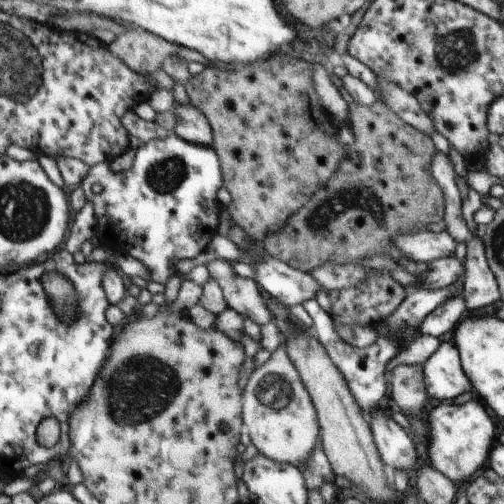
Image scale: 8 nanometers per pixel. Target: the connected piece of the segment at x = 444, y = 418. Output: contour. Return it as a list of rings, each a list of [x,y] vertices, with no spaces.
[[[476,397],[464,404],[435,405],[427,416],[428,436],[426,455],[430,464],[435,464],[443,476],[451,476],[451,481],[469,478],[475,470],[483,466],[490,454],[493,442],[493,424],[483,409],[483,403]]]

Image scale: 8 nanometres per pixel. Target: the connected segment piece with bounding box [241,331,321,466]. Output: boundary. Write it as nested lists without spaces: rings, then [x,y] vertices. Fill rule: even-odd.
[[[279,331],[279,346],[267,362],[252,370],[241,396],[242,417],[250,442],[258,453],[278,463],[297,466],[299,462],[311,460],[310,454],[321,428],[317,408],[286,355],[285,341],[284,334]]]

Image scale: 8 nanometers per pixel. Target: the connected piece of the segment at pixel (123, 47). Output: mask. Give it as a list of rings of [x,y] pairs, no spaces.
[[[137,27],[117,35],[108,48],[127,68],[147,74],[158,70],[167,54],[177,50],[175,44],[163,39]]]

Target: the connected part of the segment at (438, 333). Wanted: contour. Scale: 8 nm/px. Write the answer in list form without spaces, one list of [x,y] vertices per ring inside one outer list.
[[[461,295],[450,296],[421,321],[418,334],[441,339],[447,338],[465,309],[466,304]]]

